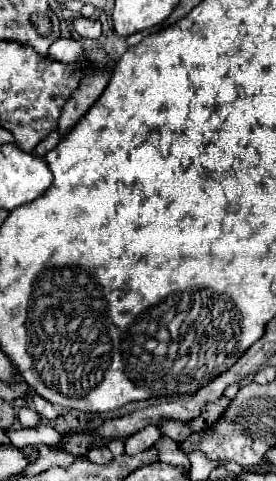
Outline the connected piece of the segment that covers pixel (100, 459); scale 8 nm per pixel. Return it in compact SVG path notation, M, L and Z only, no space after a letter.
M100 445L100 447L90 449L86 455L88 455L88 459L90 459L90 461L100 463L100 465L106 465L106 463L110 463L110 461L112 461L112 453L110 453L110 449L108 449L106 445Z

